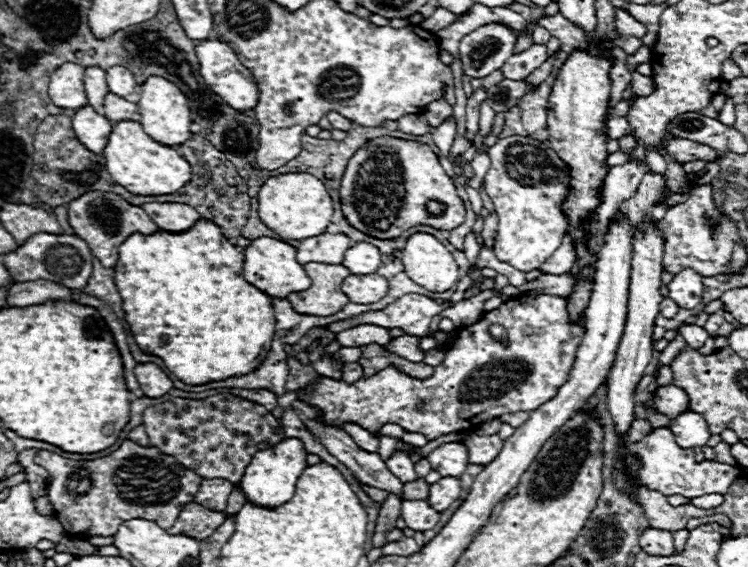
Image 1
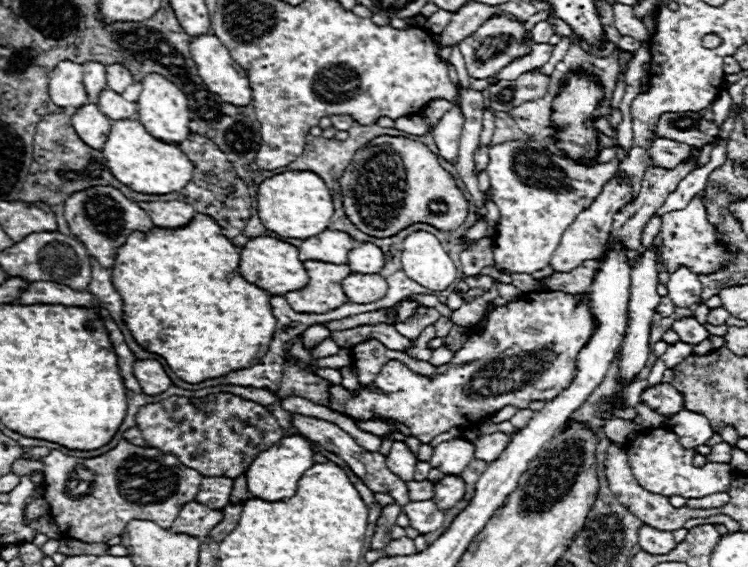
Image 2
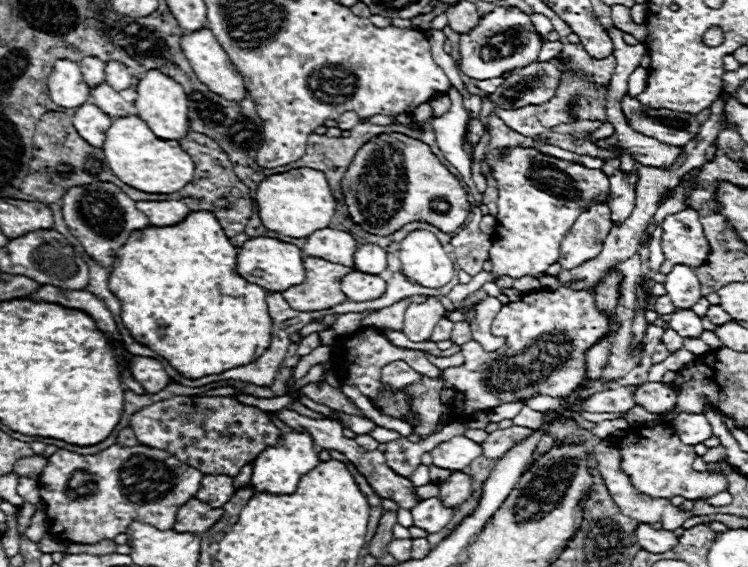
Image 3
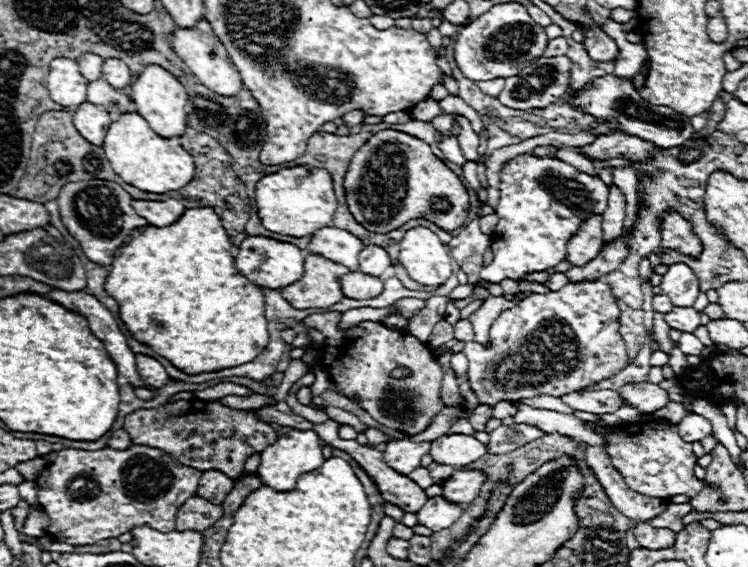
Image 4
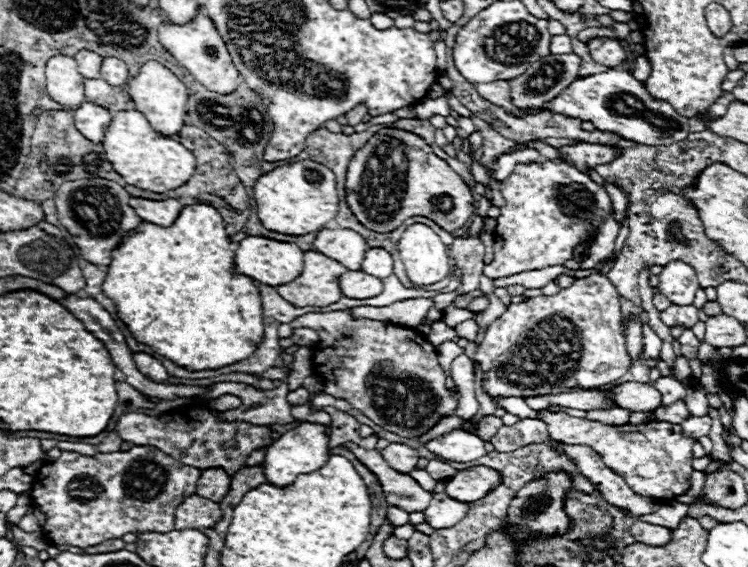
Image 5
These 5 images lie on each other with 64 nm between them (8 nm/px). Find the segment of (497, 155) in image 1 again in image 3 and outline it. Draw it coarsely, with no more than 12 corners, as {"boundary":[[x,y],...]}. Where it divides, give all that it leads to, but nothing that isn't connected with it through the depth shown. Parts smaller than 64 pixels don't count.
{"boundary":[[536,148],[486,154],[496,276],[544,274],[608,176]]}

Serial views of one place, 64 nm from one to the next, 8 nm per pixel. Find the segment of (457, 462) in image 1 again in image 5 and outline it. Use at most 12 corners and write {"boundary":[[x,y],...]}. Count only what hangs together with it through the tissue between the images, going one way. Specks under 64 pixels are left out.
{"boundary":[[452,430],[424,444],[432,454],[470,462],[486,454],[476,434]]}

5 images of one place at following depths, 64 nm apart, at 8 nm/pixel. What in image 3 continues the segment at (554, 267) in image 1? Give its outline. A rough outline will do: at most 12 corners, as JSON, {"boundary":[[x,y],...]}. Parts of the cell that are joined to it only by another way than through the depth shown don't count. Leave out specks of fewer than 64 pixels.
{"boundary":[[606,202],[578,216],[558,264],[572,270],[602,250],[612,226]]}

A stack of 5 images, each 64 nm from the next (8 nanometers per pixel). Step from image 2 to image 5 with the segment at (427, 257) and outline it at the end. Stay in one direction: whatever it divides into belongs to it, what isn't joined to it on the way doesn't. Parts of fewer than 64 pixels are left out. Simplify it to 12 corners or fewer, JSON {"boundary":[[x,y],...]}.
{"boundary":[[412,224],[396,248],[418,286],[450,274],[446,244]]}

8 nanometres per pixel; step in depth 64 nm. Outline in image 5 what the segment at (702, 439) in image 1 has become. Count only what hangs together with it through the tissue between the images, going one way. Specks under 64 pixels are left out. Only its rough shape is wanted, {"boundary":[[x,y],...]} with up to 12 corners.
{"boundary":[[688,416],[682,434],[698,440],[708,436],[708,416]]}

